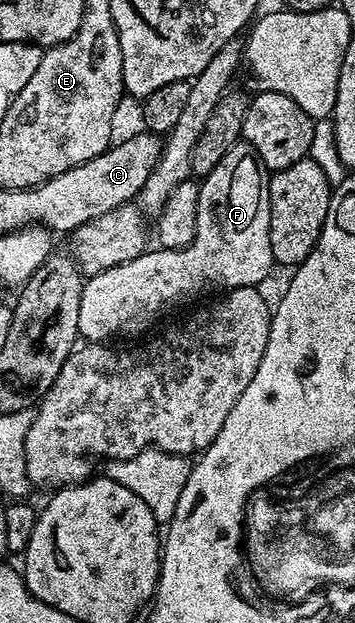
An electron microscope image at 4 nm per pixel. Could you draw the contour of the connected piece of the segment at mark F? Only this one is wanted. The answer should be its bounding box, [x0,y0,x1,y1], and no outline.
[77,141,272,343]

